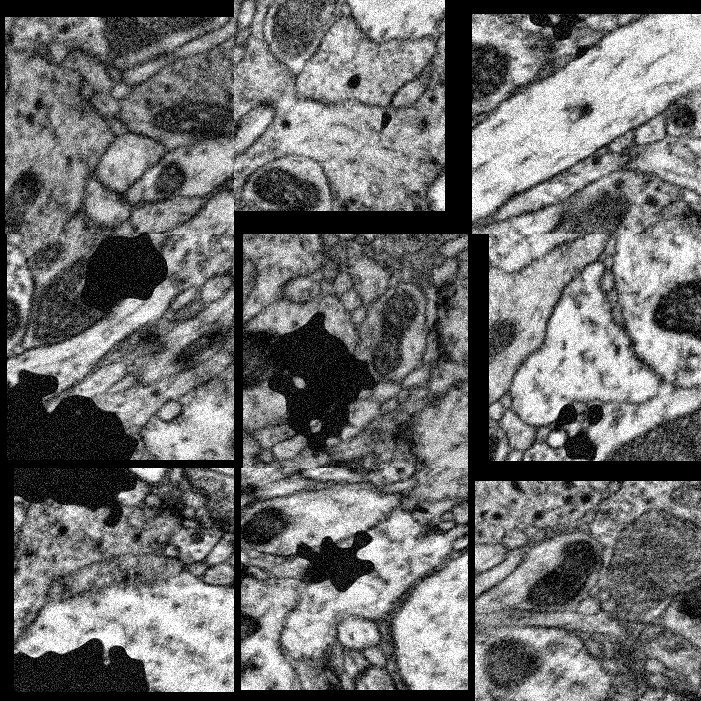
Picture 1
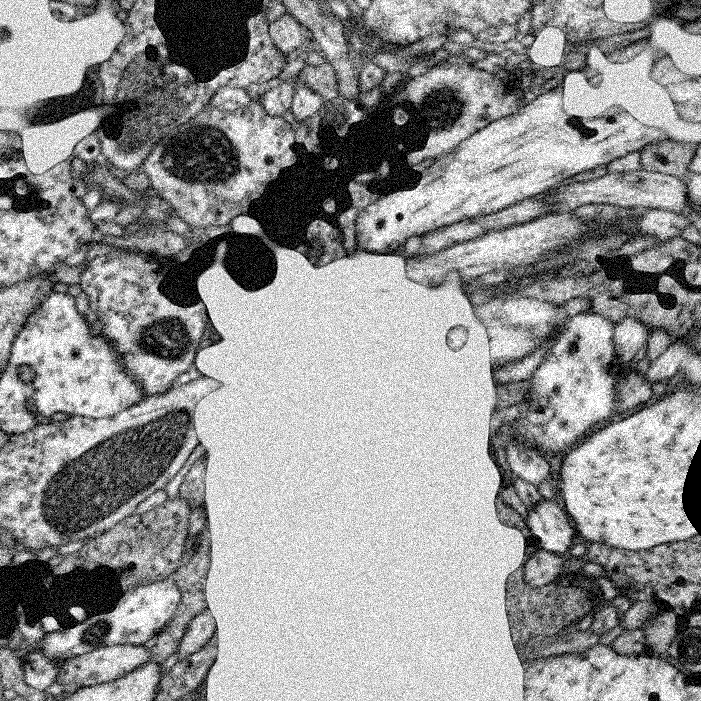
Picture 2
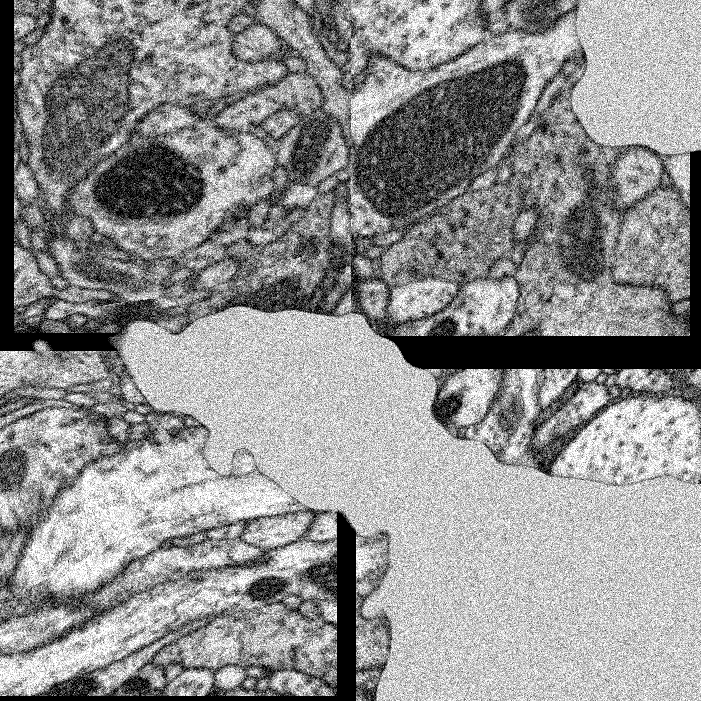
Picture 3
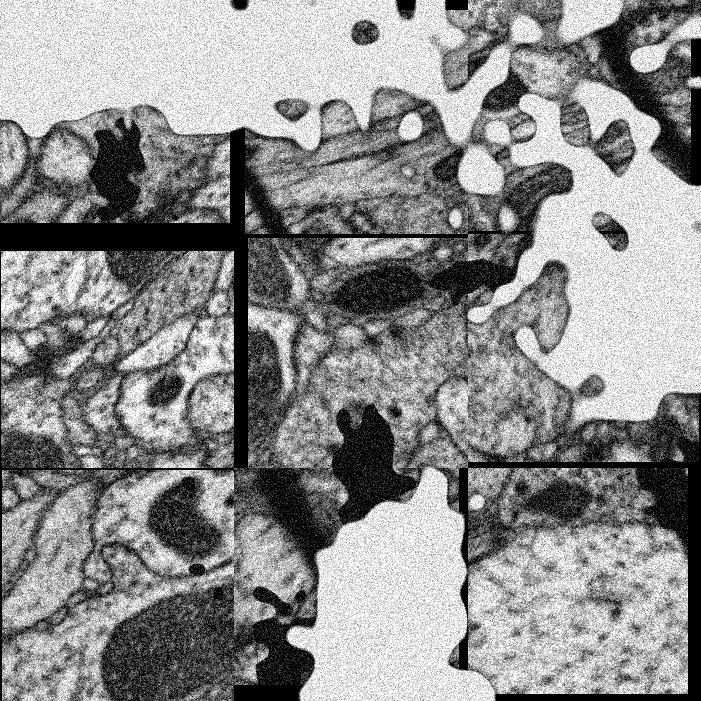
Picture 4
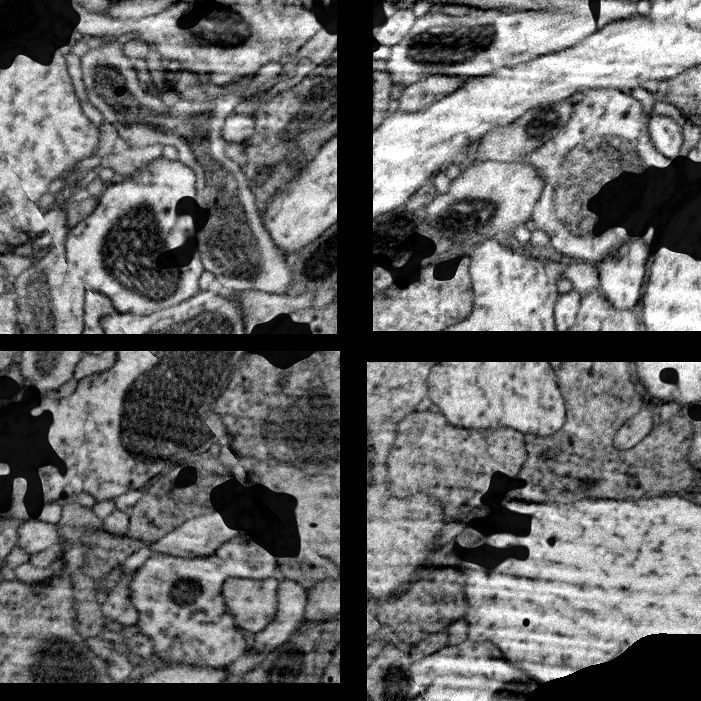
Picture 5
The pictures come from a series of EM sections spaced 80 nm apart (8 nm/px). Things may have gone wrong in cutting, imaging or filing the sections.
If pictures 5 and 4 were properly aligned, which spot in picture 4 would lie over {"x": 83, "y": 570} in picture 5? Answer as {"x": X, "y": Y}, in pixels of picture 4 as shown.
{"x": 63, "y": 389}

